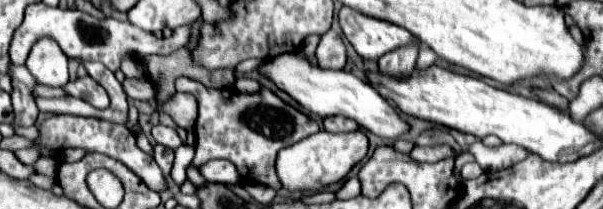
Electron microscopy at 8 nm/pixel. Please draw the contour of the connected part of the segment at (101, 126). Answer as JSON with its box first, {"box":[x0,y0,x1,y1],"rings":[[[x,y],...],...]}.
{"box":[39,114,169,192],"rings":[[[55,114],[51,118],[47,118],[43,124],[41,124],[41,138],[39,138],[39,144],[43,146],[49,146],[49,148],[55,148],[55,150],[61,150],[61,148],[83,148],[85,152],[101,152],[101,154],[107,154],[119,162],[123,162],[127,168],[131,168],[137,176],[141,176],[141,180],[155,192],[167,192],[169,186],[167,186],[167,180],[165,180],[165,174],[163,170],[157,166],[157,162],[141,152],[135,144],[135,134],[131,130],[127,130],[125,126],[119,126],[119,124],[113,124],[113,122],[107,122],[107,120],[99,120],[99,118],[85,118],[85,116],[69,116],[69,114]]]}

